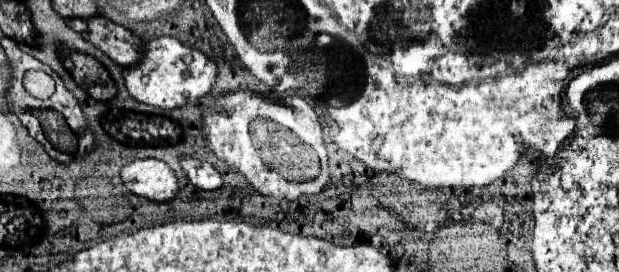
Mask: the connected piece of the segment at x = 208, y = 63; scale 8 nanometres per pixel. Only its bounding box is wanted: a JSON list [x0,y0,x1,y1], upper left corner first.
[123,37,217,109]

